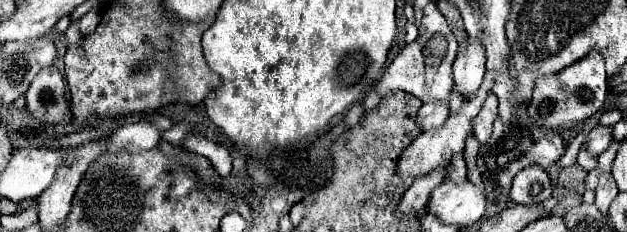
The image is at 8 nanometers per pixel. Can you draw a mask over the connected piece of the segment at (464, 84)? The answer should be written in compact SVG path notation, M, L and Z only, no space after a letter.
M468 42L458 48L454 60L454 88L462 96L474 96L484 78L486 56L482 54L482 46L478 42Z

